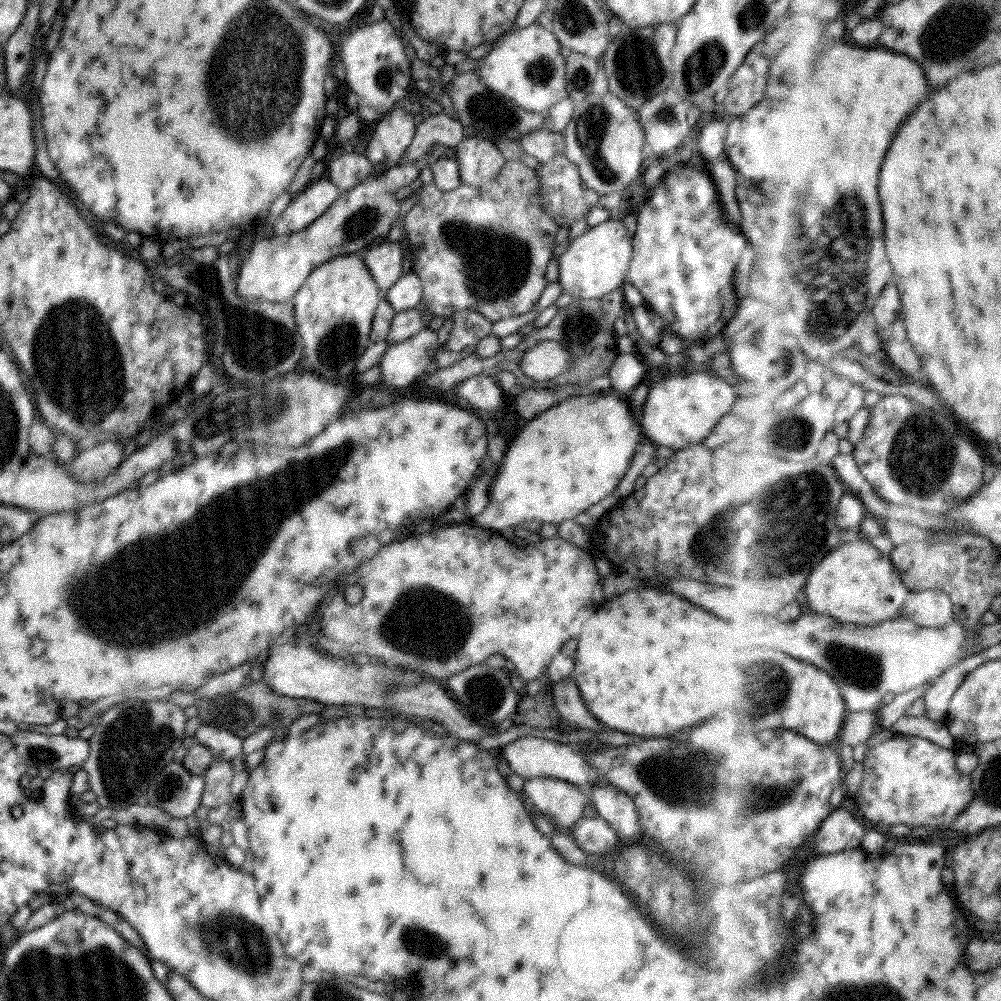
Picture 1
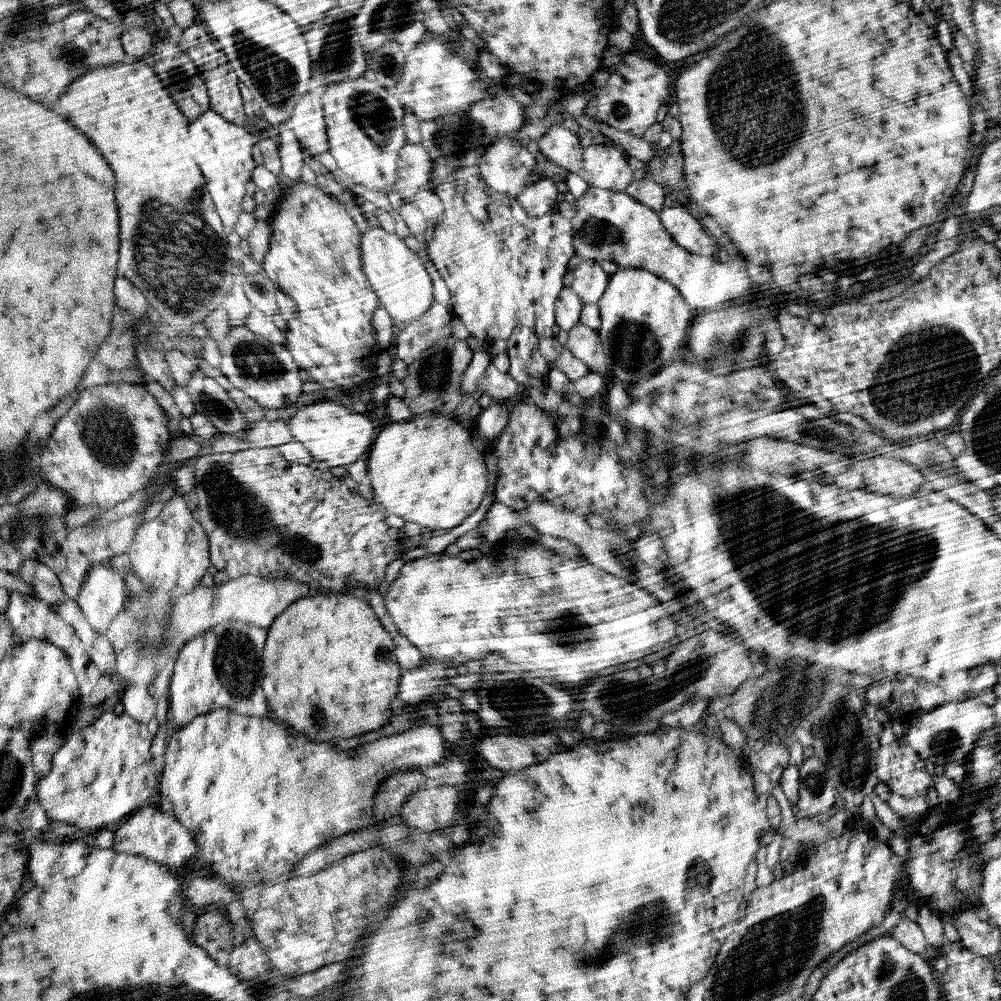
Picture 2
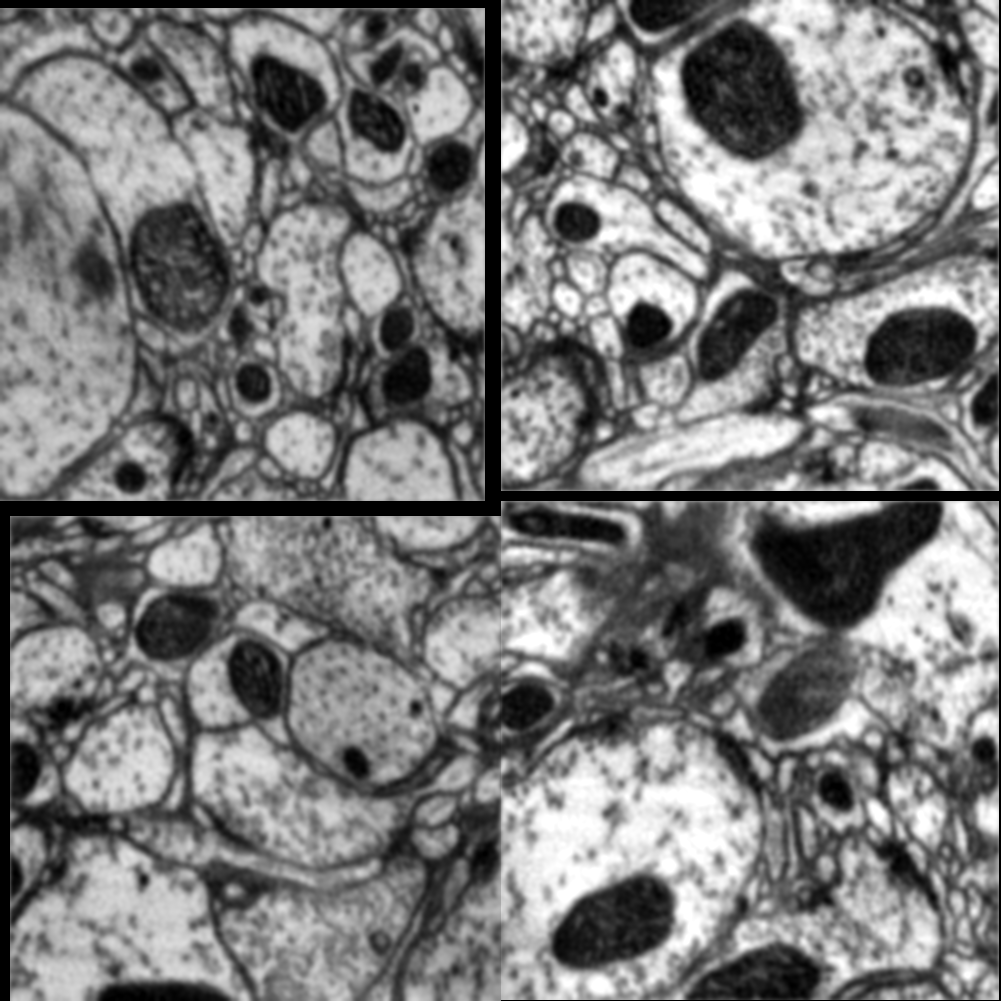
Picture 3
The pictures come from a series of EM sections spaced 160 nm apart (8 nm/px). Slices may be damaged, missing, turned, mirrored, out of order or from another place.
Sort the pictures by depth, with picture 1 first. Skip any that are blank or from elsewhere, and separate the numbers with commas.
1, 2, 3

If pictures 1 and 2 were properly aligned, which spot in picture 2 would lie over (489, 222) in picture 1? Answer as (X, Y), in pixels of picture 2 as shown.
(504, 236)

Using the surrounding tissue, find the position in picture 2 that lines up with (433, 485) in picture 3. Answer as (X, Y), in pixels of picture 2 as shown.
(456, 475)

